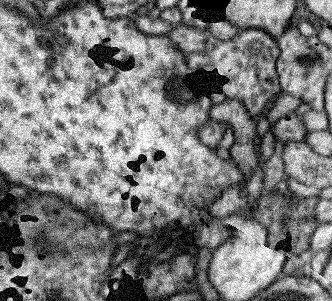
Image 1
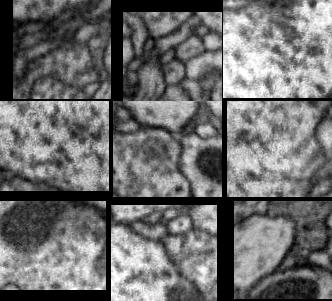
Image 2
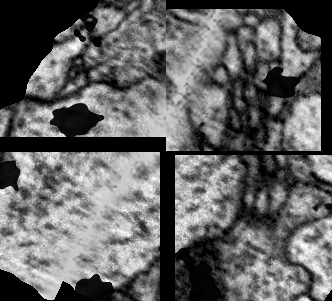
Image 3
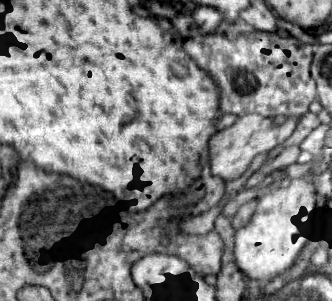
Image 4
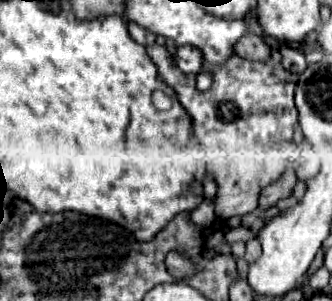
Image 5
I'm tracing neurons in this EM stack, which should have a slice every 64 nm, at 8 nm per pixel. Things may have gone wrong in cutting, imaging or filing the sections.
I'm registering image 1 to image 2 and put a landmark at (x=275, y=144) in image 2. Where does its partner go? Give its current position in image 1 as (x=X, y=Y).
(x=152, y=142)

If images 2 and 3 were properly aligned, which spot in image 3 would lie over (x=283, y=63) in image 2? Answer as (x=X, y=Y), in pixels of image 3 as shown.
(x=52, y=205)

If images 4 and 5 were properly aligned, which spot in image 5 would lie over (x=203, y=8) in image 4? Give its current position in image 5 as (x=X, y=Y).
(x=185, y=43)

